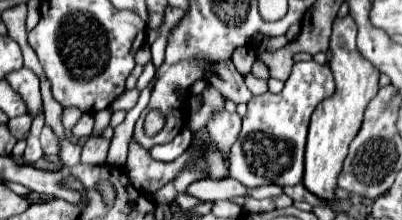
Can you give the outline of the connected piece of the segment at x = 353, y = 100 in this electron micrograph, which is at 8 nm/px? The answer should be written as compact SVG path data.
M336 17L332 23L332 37L330 37L330 69L336 81L336 91L316 111L310 119L310 137L306 143L306 163L304 163L304 185L314 195L334 201L334 189L336 189L336 177L342 169L342 163L348 155L348 145L356 137L362 115L370 99L378 93L378 77L380 73L372 63L366 63L366 59L356 49L356 23L352 17Z

